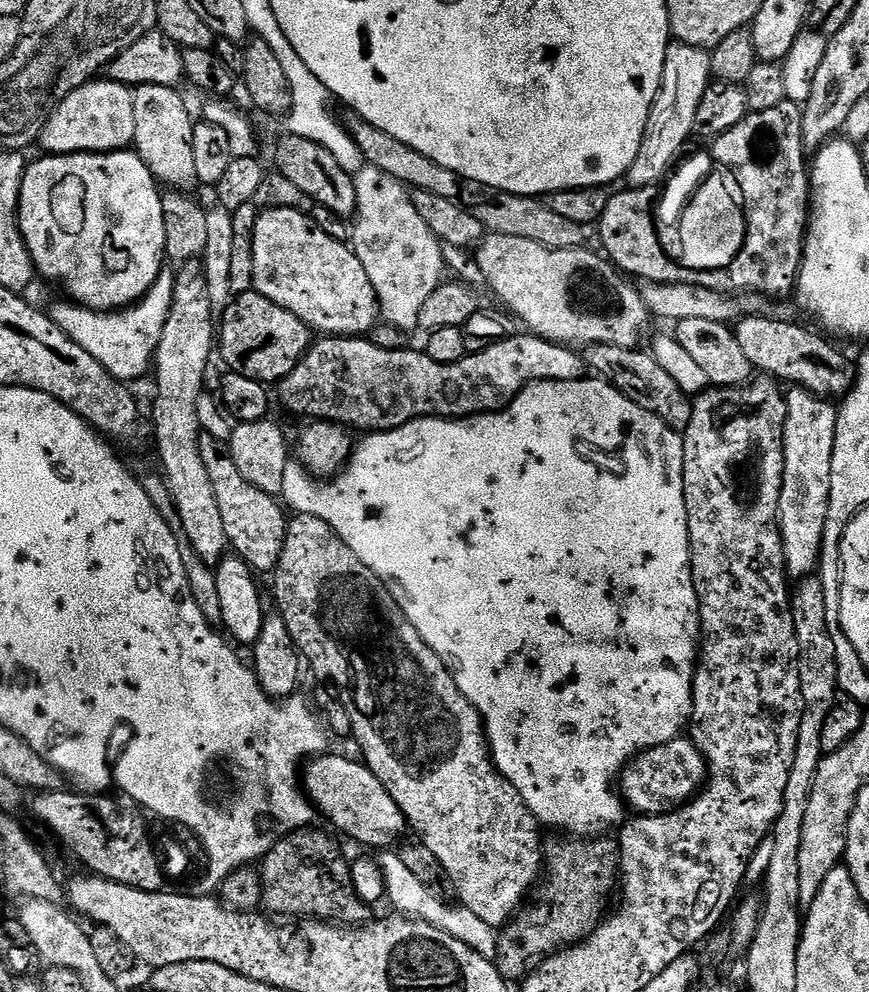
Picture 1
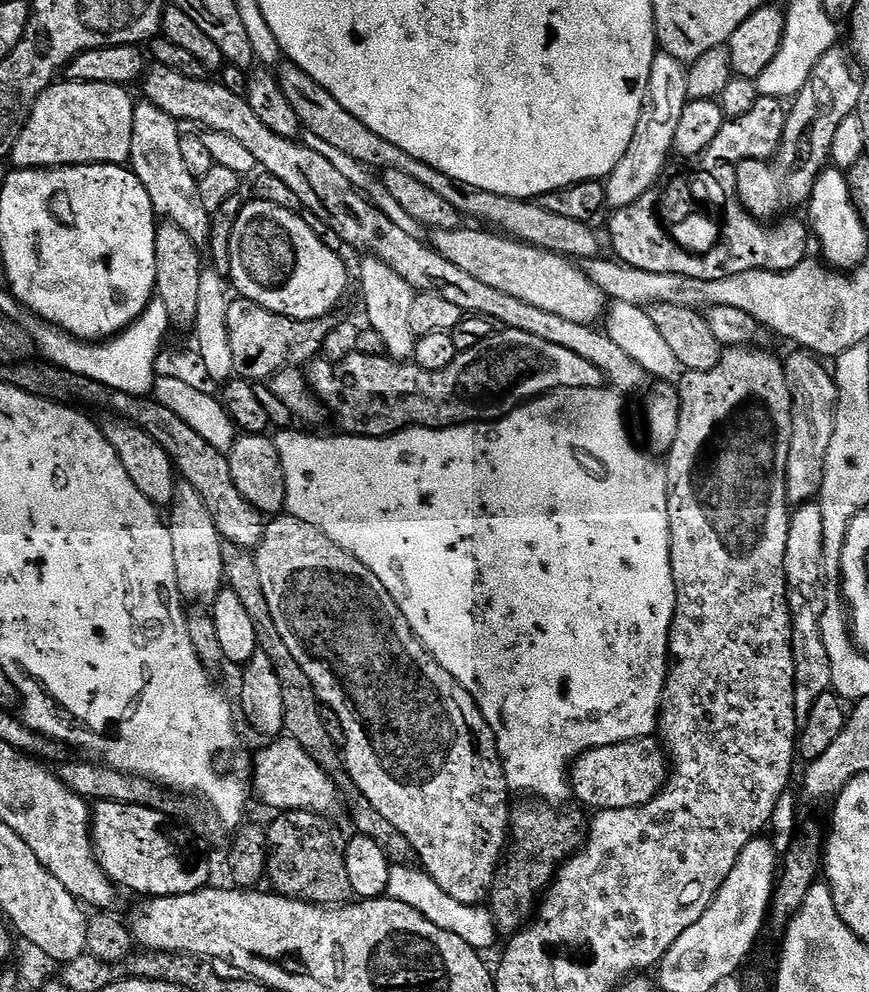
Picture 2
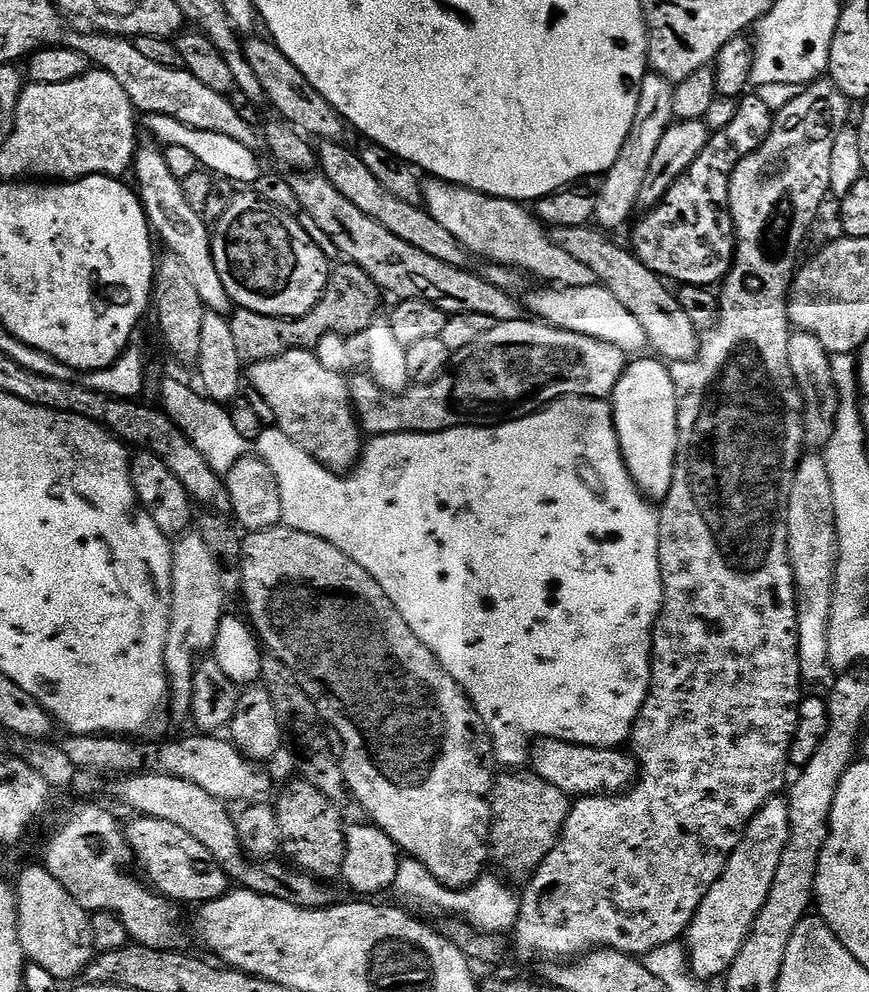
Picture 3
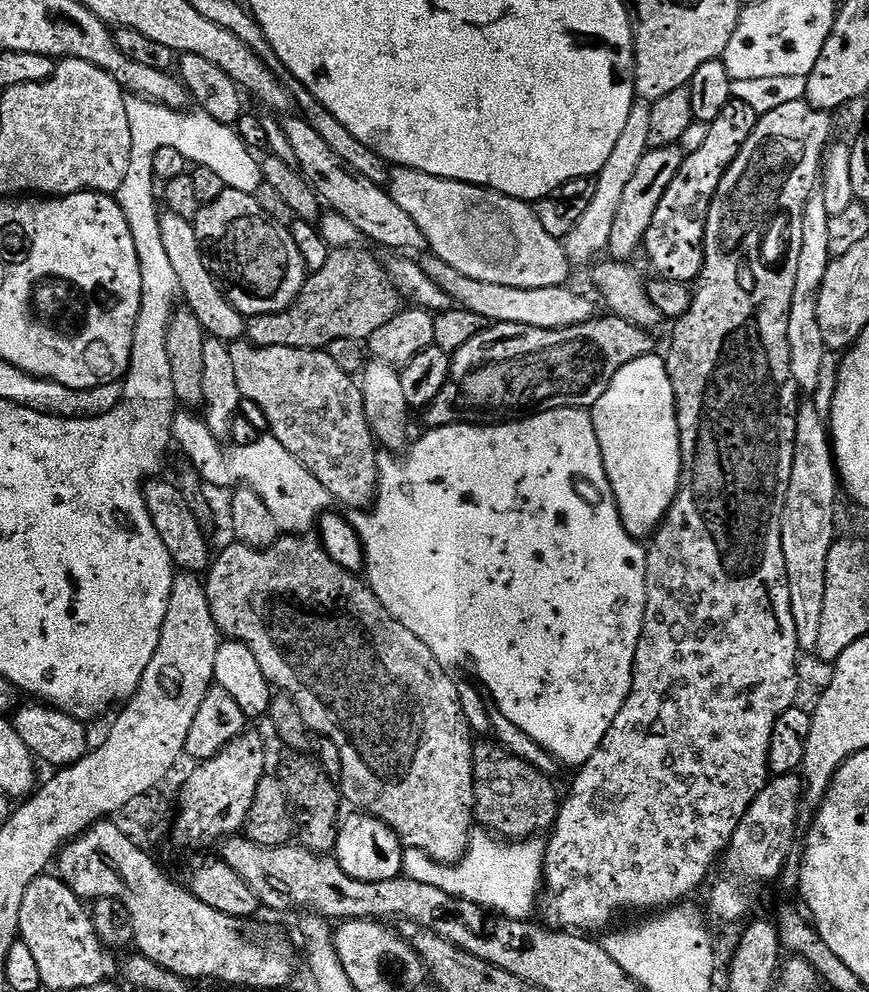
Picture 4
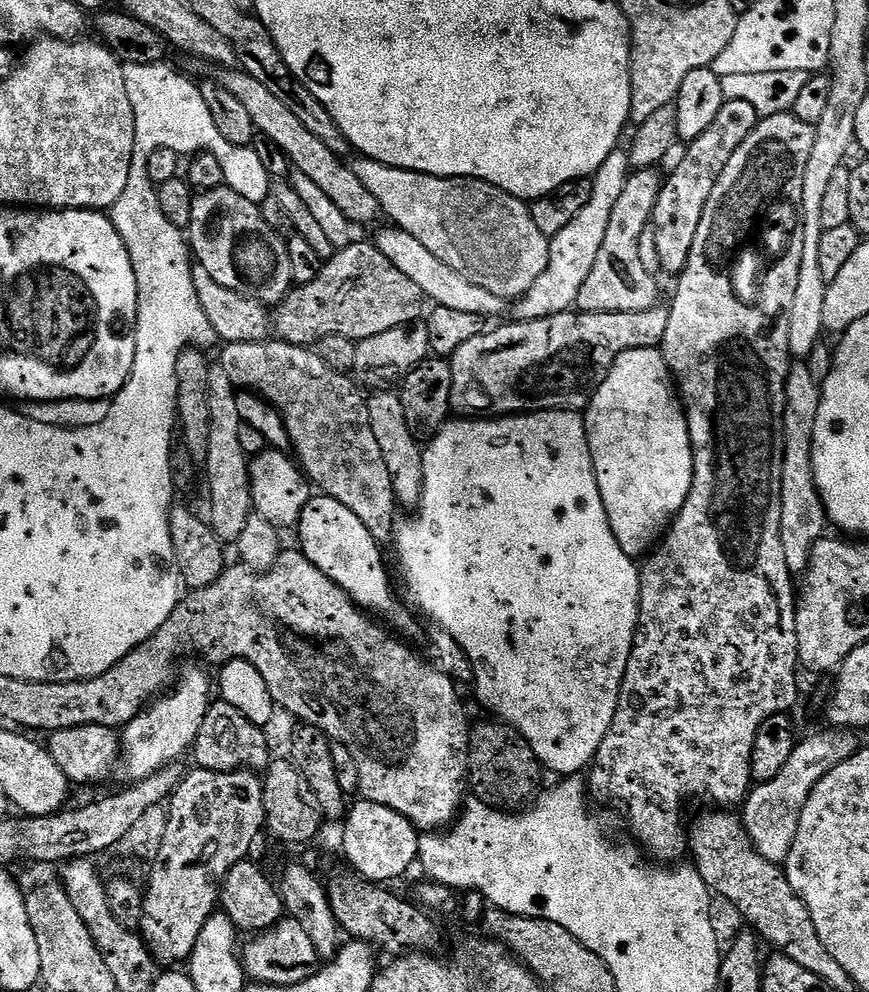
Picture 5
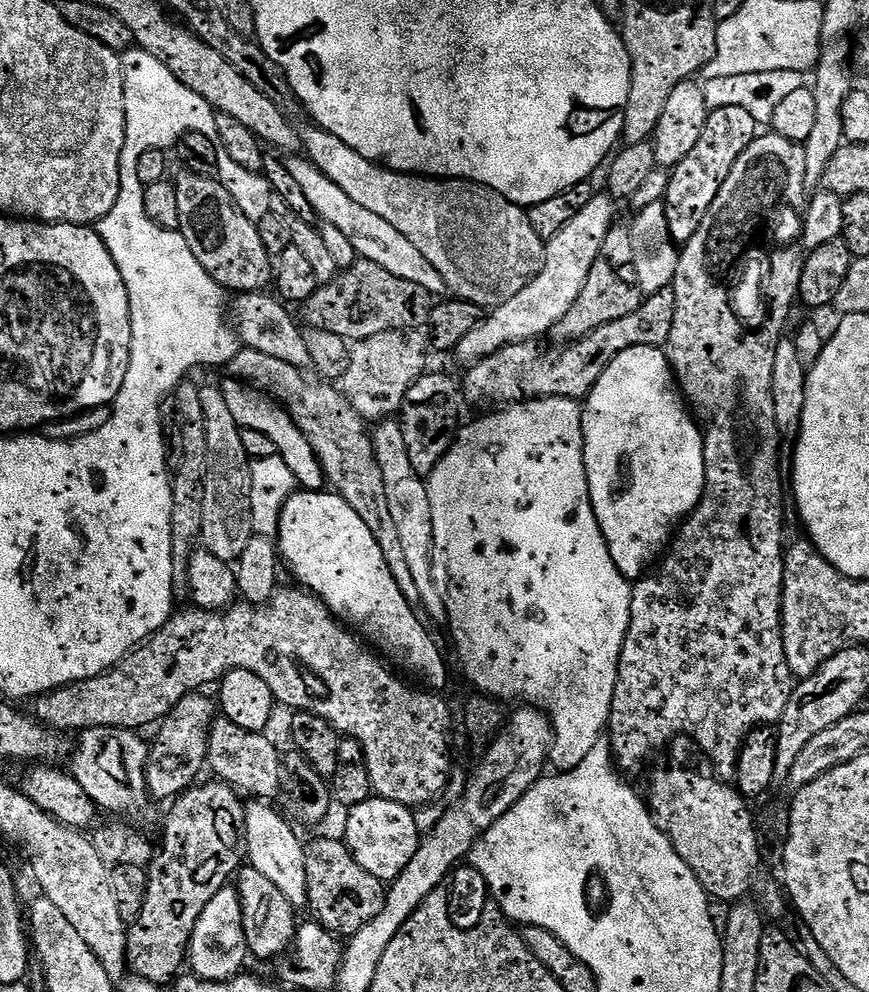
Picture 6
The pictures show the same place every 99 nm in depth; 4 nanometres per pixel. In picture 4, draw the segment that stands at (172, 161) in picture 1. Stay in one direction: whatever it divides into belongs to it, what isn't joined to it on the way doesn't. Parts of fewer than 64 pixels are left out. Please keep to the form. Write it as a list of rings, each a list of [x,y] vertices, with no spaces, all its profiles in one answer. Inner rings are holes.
[[[165,211],[160,218],[162,244],[166,246],[166,254],[170,257],[174,274],[178,274],[180,296],[183,303],[202,322],[205,333],[211,339],[225,342],[243,340],[246,336],[246,317],[234,307],[224,296],[220,283],[210,274],[204,259],[204,251],[200,249],[195,223],[178,214]]]

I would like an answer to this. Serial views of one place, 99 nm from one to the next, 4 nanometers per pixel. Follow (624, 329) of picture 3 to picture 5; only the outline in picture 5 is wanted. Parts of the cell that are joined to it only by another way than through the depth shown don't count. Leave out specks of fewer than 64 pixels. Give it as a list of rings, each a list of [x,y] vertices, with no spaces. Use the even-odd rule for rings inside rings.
[[[395,226],[387,227],[376,238],[377,248],[385,254],[386,258],[389,258],[390,262],[394,263],[398,270],[402,271],[402,274],[417,283],[418,288],[424,292],[431,303],[450,310],[469,311],[470,314],[478,314],[485,318],[498,316],[508,308],[506,300],[480,286],[474,286],[472,282],[462,278],[457,271],[450,269],[450,266],[439,262],[438,258],[434,257],[434,254],[431,254],[418,238]]]

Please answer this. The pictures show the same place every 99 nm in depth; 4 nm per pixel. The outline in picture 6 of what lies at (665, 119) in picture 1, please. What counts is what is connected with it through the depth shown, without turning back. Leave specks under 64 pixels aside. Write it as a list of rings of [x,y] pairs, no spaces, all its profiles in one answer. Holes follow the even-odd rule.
[[[607,194],[592,196],[590,202],[586,202],[586,206],[582,206],[582,210],[547,241],[544,269],[525,288],[518,290],[510,302],[502,302],[491,309],[490,314],[485,315],[474,330],[466,334],[466,338],[462,338],[460,345],[454,349],[455,355],[460,355],[467,362],[475,362],[483,356],[494,355],[507,344],[517,344],[519,340],[535,341],[540,338],[536,336],[547,337],[553,326],[566,318],[578,294],[582,294],[590,266],[594,266],[602,250],[602,242],[606,242],[606,234],[617,219],[615,206],[613,197]]]

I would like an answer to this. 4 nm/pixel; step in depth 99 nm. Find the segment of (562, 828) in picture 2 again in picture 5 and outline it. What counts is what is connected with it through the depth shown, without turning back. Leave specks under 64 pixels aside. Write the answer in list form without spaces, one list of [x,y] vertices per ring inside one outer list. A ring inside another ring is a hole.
[[[488,718],[485,724],[471,725],[468,733],[470,788],[471,791],[473,788],[474,796],[485,804],[501,810],[512,810],[517,806],[527,805],[538,792],[536,783],[540,780],[539,763],[541,764],[538,753],[511,724]]]

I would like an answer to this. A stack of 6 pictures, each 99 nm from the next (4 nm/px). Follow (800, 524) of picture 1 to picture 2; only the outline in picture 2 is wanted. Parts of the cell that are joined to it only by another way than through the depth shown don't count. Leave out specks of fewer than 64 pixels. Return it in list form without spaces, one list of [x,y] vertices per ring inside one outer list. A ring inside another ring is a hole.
[[[792,350],[784,360],[784,373],[792,395],[792,433],[790,458],[786,458],[786,494],[788,503],[799,506],[815,501],[820,494],[826,454],[834,435],[836,406],[842,397],[837,379],[811,352]]]

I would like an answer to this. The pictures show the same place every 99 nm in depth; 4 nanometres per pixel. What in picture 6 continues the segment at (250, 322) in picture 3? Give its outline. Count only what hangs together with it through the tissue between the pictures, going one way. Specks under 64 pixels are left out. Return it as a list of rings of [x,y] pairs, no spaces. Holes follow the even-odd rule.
[[[357,258],[337,275],[332,284],[320,284],[311,298],[302,304],[303,323],[308,328],[333,330],[351,337],[352,324],[361,337],[373,336],[390,330],[420,330],[425,327],[434,307],[434,296],[425,286],[398,278],[377,263]],[[336,288],[336,324],[332,322],[332,290]]]

